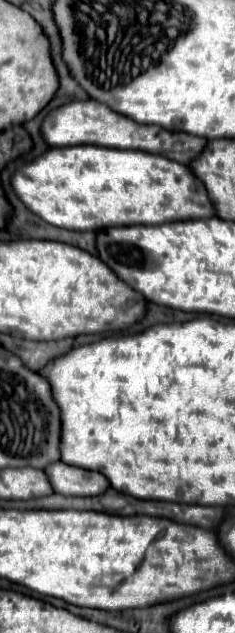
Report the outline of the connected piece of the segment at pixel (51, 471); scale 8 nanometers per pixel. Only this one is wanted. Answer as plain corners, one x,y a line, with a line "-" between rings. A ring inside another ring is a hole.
62,461
48,465
44,469
44,473
48,475
48,481
50,481
54,493
60,493
60,495
92,497
92,495
104,493
110,487
108,479
102,473
98,473
98,471
90,473
88,469
72,467
-
90,477
92,477
92,481
90,481

